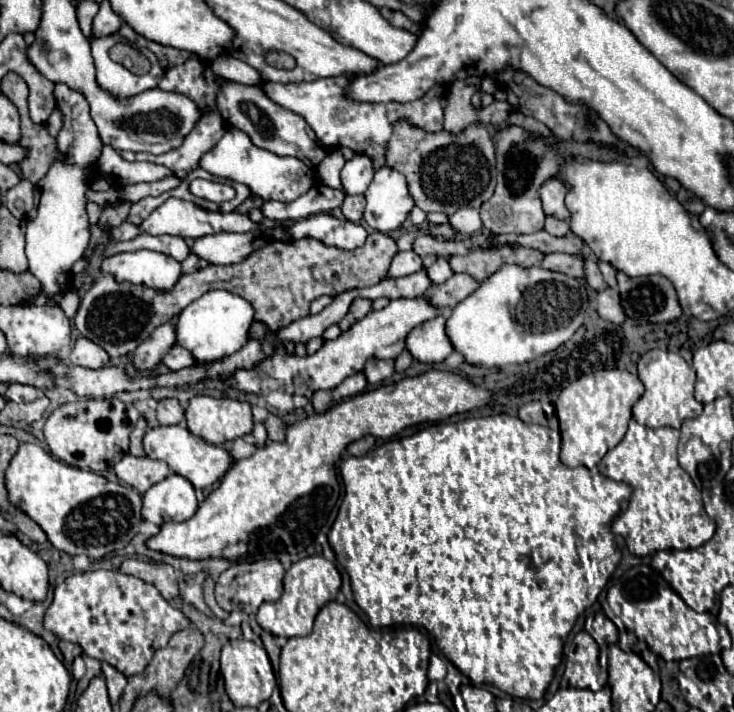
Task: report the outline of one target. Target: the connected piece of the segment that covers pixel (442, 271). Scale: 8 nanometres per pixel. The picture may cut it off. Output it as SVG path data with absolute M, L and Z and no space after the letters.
M438 257L430 267L428 267L428 277L434 285L440 285L442 281L450 279L454 275L454 271L450 269L448 265L448 259L446 257Z

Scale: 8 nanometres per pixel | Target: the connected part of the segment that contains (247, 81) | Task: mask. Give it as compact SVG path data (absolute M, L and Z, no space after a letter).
M220 55L216 57L212 63L210 63L210 69L214 75L222 77L222 79L228 79L228 81L236 81L236 83L244 83L244 85L260 85L262 79L260 79L260 73L246 65L244 61L232 57L232 55Z

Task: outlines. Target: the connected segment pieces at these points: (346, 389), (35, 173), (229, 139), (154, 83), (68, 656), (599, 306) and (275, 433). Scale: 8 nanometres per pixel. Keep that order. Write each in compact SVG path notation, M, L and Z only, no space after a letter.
M356 373L354 377L348 377L346 381L342 381L342 385L336 387L336 393L332 393L332 401L342 401L346 397L358 395L366 389L366 377L364 373Z
M26 103L22 105L20 129L22 129L22 135L16 145L26 149L26 159L18 163L18 167L22 171L22 179L26 179L30 183L38 183L46 175L50 163L58 157L56 141L50 139L50 135L44 131L42 125L34 123L28 117Z
M228 129L224 137L210 149L202 159L200 167L206 169L210 175L234 179L250 187L250 191L262 199L276 199L276 201L294 201L304 195L314 179L314 171L294 157L280 157L262 147L256 147L246 133L240 129Z
M114 33L114 35L106 35L106 37L94 37L94 39L90 39L90 45L92 45L92 57L94 57L94 67L96 67L96 81L98 81L98 85L100 85L102 89L106 89L106 91L108 91L110 95L114 95L114 97L134 97L134 95L142 93L144 89L154 89L154 87L158 87L160 79L164 77L164 69L160 67L156 55L154 55L150 49L134 45L134 47L140 49L140 51L150 59L150 63L152 63L150 73L148 73L148 75L140 75L140 77L134 75L134 73L130 73L126 67L114 63L114 61L108 57L110 47L112 47L114 43L124 43L124 41L126 41L126 39L124 39L122 35L116 35L116 33Z
M60 641L60 651L62 651L62 655L64 655L64 659L66 661L72 661L74 657L78 657L78 655L82 655L82 647L80 645L76 645L76 643L70 643L70 641Z
M602 289L598 291L596 295L596 313L600 319L606 319L606 321L612 321L612 323L622 323L626 317L624 317L624 311L620 307L620 297L618 297L618 291L616 289Z
M270 413L268 419L264 421L264 427L268 431L268 439L270 441L284 441L284 429L286 429L286 425L282 423L280 417L276 417L276 415Z

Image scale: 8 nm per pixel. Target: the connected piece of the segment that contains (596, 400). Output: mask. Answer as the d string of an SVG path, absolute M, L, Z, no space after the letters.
M622 369L596 371L564 387L554 402L562 439L560 461L568 467L586 465L588 469L594 469L606 451L622 441L628 421L632 419L632 405L642 397L642 393L642 381Z

